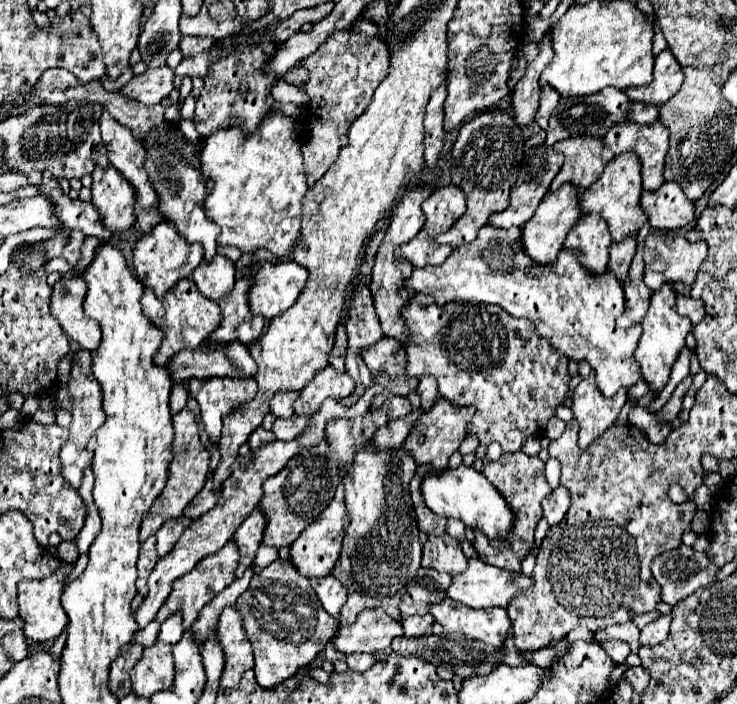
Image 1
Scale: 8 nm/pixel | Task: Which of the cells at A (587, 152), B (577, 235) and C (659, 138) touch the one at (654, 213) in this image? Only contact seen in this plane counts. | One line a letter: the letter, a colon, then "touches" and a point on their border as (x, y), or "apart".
A: apart
B: apart
C: touches (656, 189)

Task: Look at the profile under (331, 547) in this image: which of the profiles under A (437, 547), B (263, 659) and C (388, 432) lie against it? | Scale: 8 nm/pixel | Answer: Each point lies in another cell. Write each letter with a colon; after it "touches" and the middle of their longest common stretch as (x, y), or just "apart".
A: apart
B: touches (298, 569)
C: apart

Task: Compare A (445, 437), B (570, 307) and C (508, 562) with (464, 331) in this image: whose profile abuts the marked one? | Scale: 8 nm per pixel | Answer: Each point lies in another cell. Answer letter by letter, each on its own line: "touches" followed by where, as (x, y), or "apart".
A: touches (462, 407)
B: touches (503, 311)
C: touches (512, 452)

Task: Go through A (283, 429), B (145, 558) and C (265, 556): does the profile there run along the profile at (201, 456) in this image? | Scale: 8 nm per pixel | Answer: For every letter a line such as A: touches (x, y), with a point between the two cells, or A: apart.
A: apart
B: touches (146, 537)
C: apart

